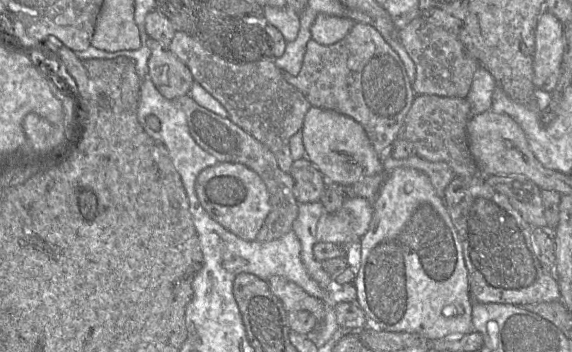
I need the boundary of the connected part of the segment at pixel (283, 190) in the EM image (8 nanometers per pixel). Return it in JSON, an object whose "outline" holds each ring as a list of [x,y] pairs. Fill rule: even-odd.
{"outline":[[[190,95],[171,100],[186,116],[189,132],[195,142],[206,152],[214,156],[218,162],[243,164],[256,172],[264,182],[270,203],[270,212],[261,226],[255,241],[270,242],[279,239],[292,230],[298,216],[298,206],[294,196],[294,179],[289,172],[280,169],[275,155],[263,143],[244,131],[229,118],[197,104]]]}

